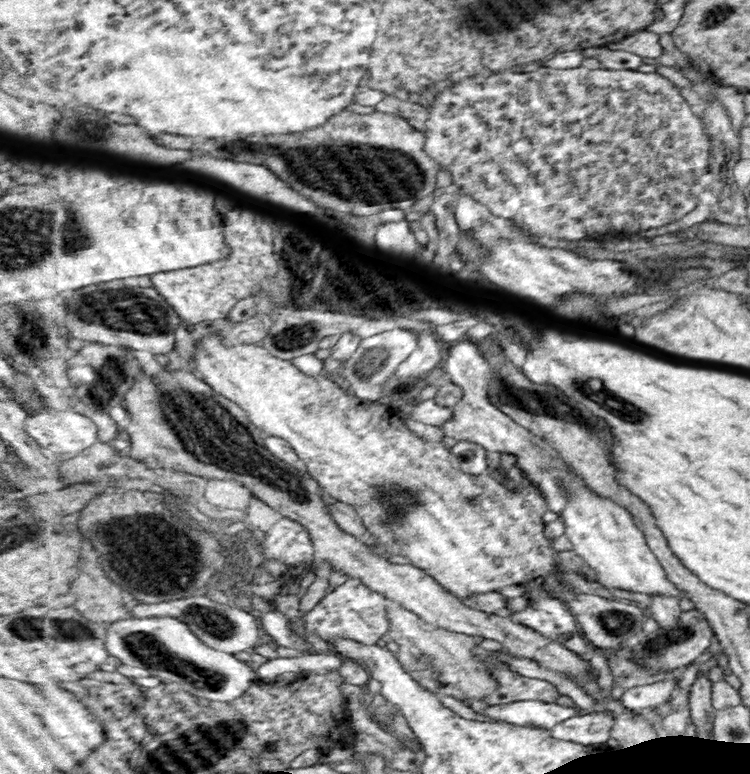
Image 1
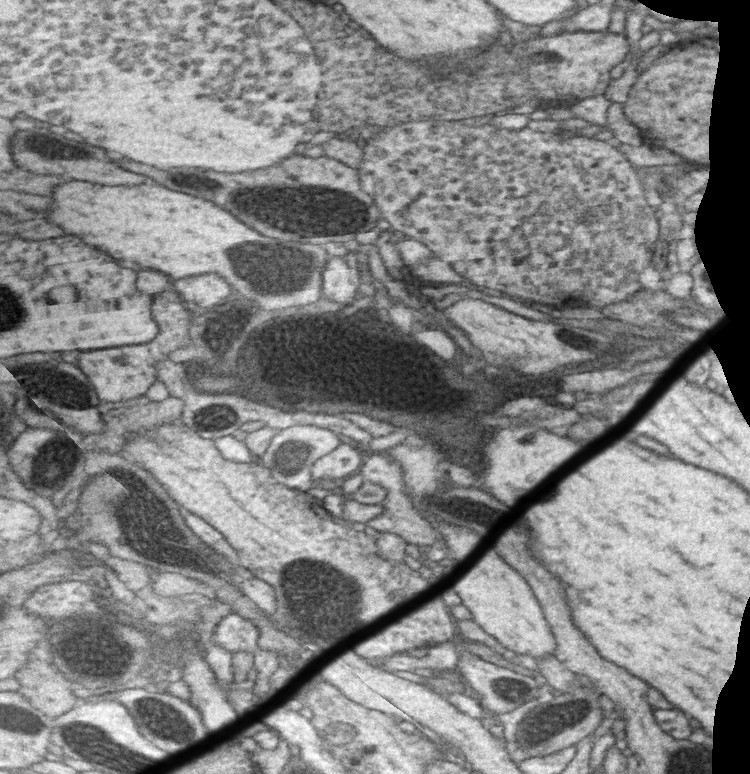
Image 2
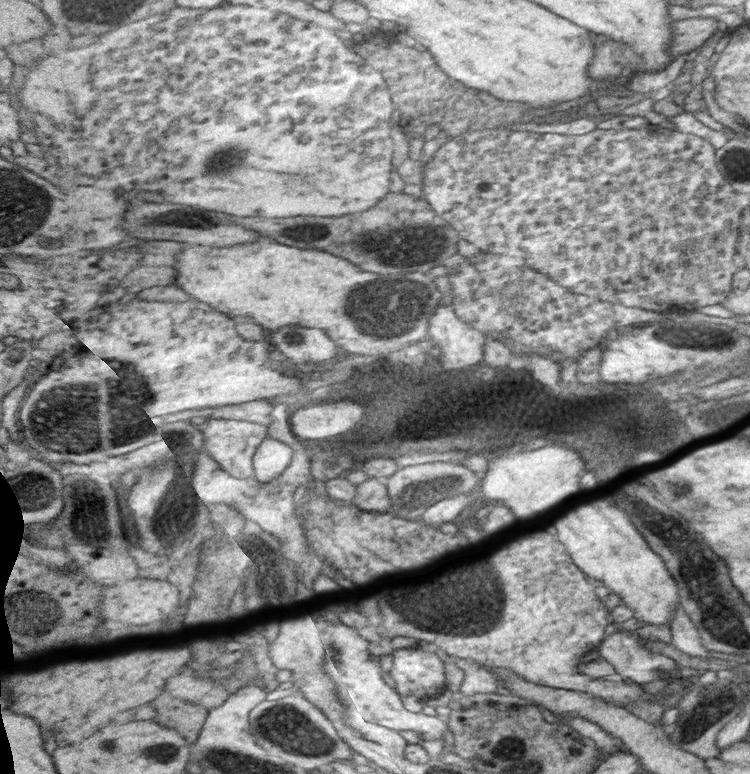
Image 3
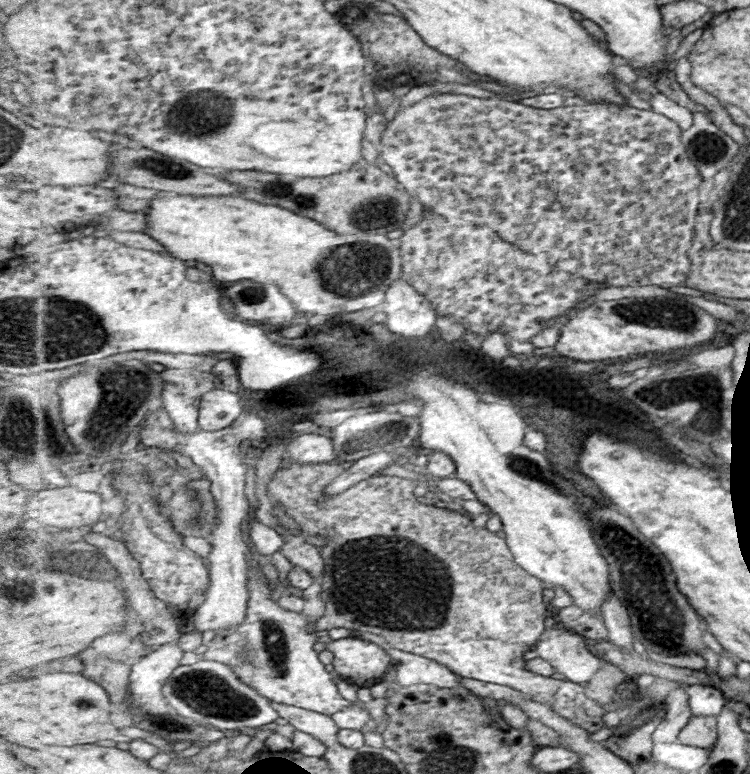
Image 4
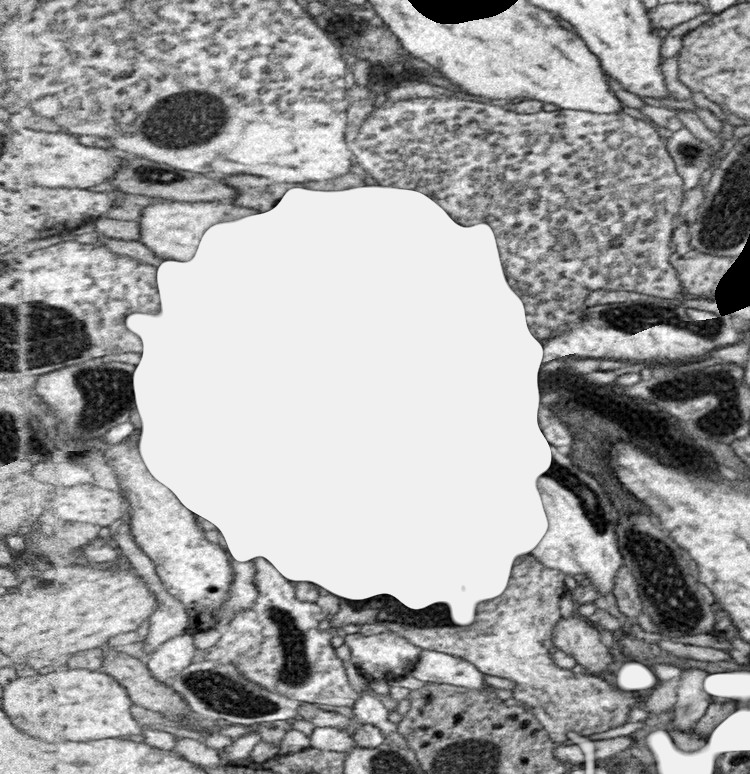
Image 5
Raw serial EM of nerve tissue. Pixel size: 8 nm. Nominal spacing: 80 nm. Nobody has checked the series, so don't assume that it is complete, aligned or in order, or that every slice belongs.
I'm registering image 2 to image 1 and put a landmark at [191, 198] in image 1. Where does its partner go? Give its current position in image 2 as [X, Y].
[113, 278]

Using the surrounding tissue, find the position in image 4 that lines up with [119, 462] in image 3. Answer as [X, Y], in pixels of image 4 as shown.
[52, 376]

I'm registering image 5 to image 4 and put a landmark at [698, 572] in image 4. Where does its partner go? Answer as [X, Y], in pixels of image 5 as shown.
[716, 567]

